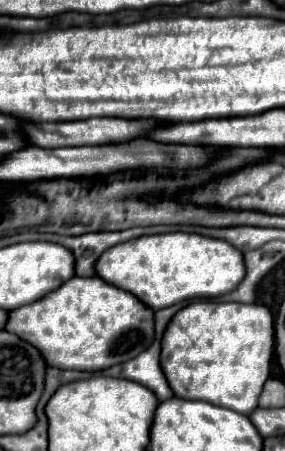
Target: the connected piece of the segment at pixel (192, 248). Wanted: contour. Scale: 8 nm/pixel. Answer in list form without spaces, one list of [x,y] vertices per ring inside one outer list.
[[[177,231],[163,235],[143,235],[127,243],[119,243],[99,257],[95,269],[101,279],[113,283],[115,287],[127,289],[129,293],[135,293],[135,297],[139,297],[147,307],[157,311],[189,299],[207,299],[231,293],[231,289],[235,289],[235,285],[243,281],[243,253],[237,251],[233,245],[227,245],[227,241],[215,241],[213,237]]]

